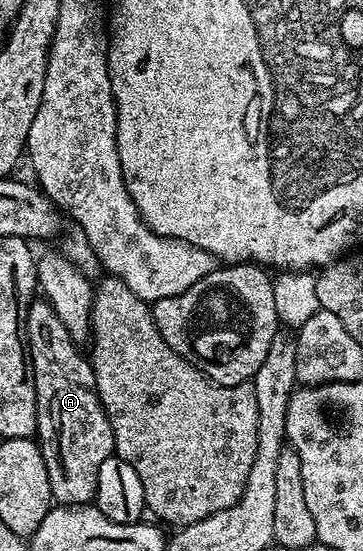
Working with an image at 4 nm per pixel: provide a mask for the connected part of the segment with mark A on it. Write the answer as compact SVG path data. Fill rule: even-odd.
M37 297L37 300L30 305L29 308L24 308L23 311L23 342L27 348L27 367L31 372L33 388L37 394L37 433L36 438L44 441L49 439L49 443L53 448L47 451L47 473L50 475L51 493L54 500L61 505L89 505L94 502L97 493L97 478L99 477L99 465L103 461L107 461L114 454L113 450L113 430L111 423L103 409L99 397L97 396L97 386L95 385L95 373L93 372L93 364L83 354L82 348L74 341L67 329L63 329L63 321L59 321L59 317L55 317L55 309L51 309L51 305L46 303L44 298Z

